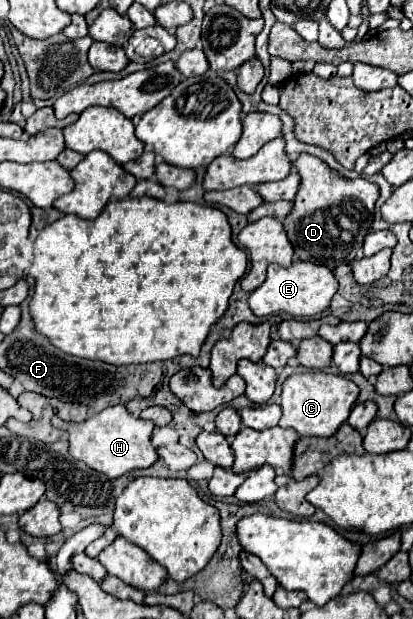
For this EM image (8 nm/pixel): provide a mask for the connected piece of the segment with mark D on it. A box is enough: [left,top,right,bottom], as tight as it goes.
[283,153,379,269]

